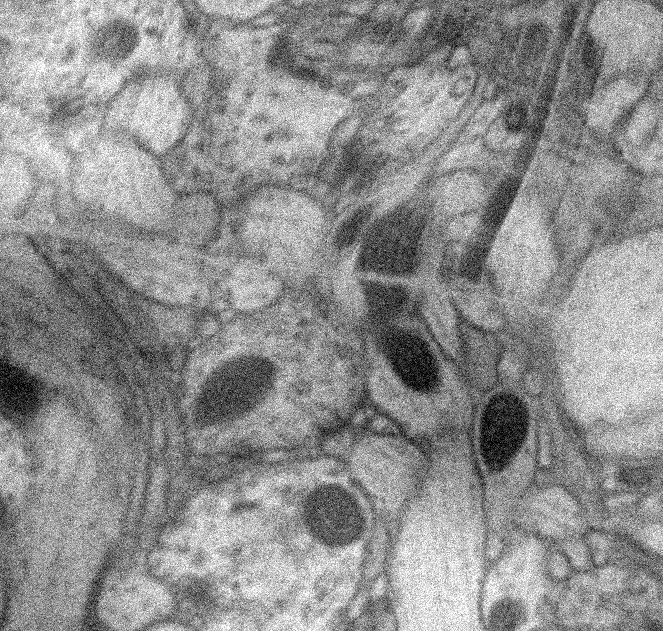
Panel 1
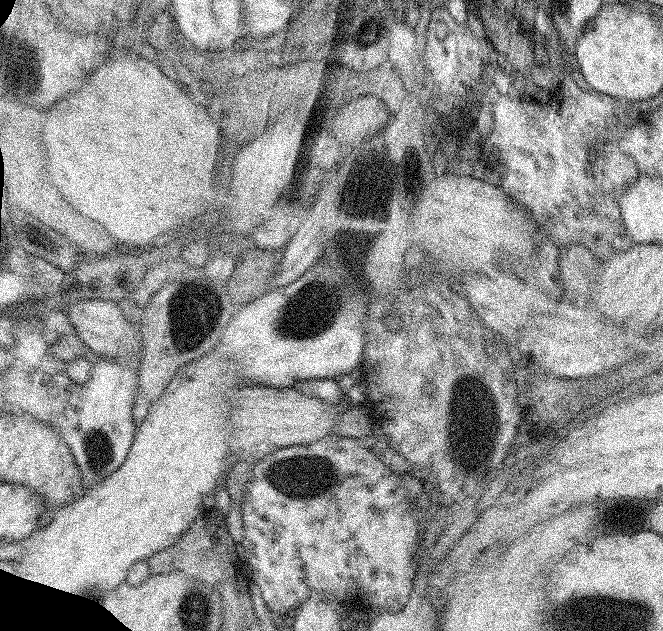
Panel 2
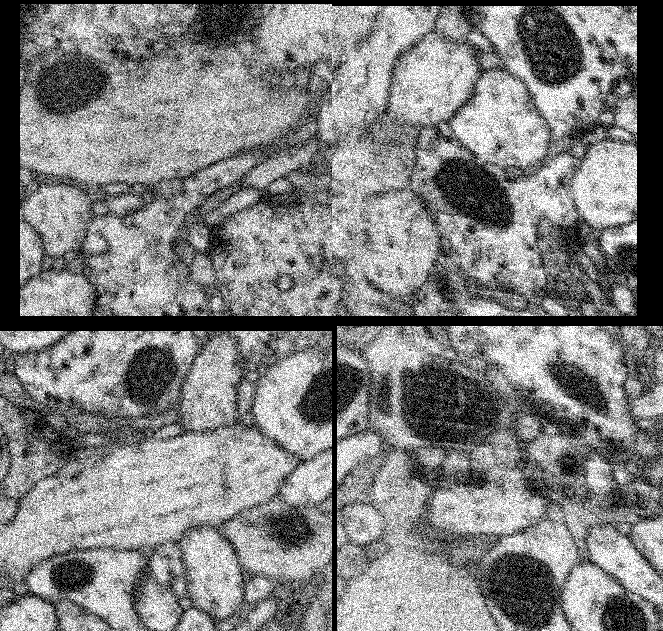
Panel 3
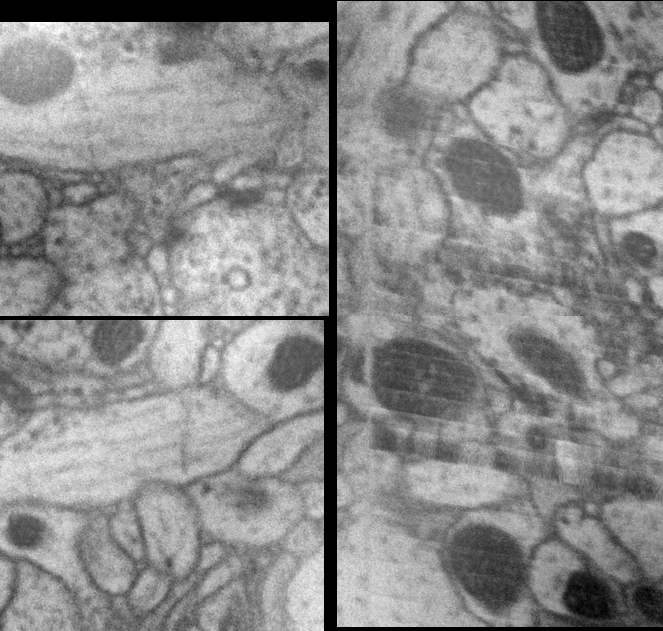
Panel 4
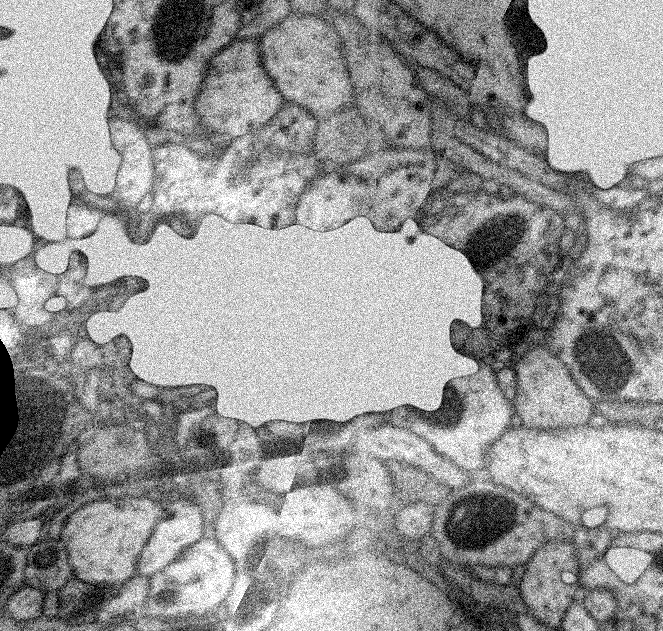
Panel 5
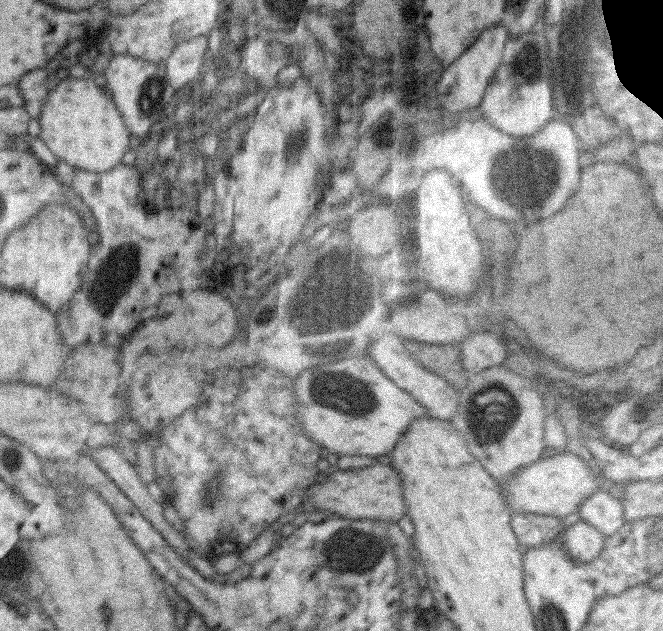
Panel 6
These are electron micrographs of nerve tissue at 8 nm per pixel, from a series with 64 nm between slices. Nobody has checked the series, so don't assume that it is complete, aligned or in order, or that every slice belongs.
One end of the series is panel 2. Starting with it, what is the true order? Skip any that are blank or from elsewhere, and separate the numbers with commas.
2, 1, 5, 6, 3, 4

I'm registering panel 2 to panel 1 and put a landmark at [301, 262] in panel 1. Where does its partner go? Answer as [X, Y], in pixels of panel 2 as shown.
[448, 240]

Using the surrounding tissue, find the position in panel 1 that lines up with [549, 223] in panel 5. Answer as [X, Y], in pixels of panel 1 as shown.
[203, 438]

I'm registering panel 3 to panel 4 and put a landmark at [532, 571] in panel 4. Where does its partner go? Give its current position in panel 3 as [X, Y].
[569, 594]

